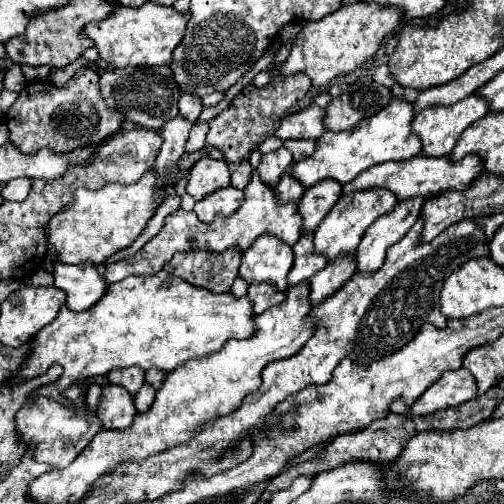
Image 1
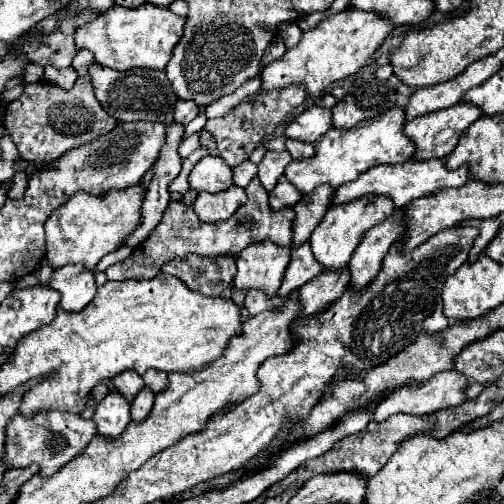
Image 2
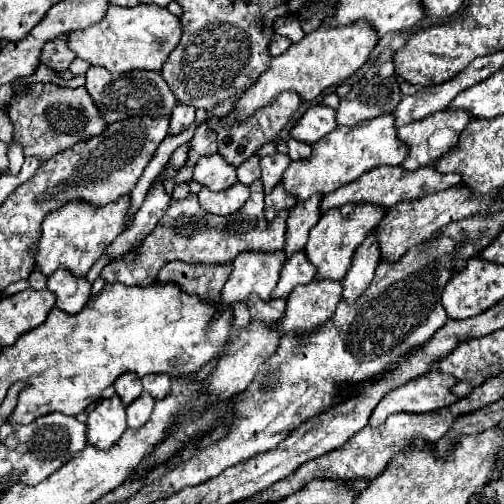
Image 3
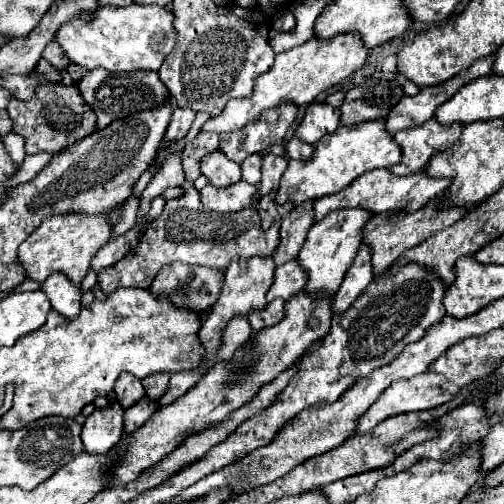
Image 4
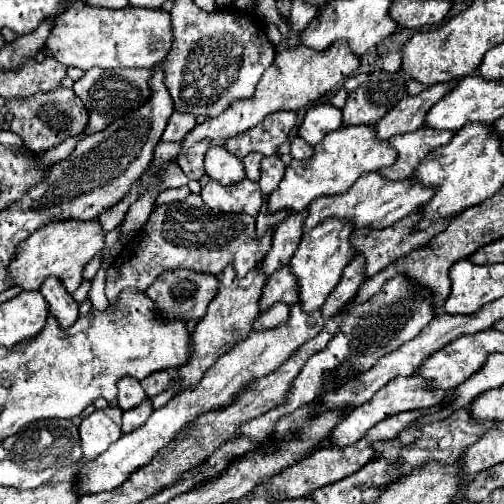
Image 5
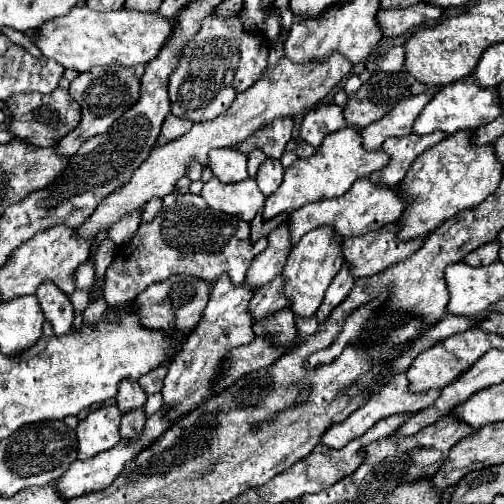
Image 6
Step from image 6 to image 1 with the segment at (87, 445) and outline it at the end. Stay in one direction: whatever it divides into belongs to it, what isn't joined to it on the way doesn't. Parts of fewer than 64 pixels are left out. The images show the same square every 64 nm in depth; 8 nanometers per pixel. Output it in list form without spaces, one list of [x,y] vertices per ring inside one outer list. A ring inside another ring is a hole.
[[[104,384],[98,404],[98,416],[104,428],[128,428],[136,416],[134,398],[120,386]]]

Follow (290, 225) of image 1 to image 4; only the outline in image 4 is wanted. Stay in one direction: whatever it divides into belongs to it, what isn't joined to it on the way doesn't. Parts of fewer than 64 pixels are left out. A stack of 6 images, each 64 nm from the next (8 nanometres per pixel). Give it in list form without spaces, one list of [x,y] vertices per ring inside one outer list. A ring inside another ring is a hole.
[[[192,188],[182,198],[166,202],[164,212],[150,222],[138,246],[120,262],[98,272],[98,284],[104,294],[114,292],[120,286],[150,288],[156,274],[176,260],[224,270],[232,262],[232,256],[242,256],[240,264],[244,268],[250,256],[272,256],[272,252],[276,252],[276,244],[280,244],[280,220],[276,220],[268,230],[262,230],[256,208],[244,208],[232,214],[216,214],[204,208],[198,190]]]

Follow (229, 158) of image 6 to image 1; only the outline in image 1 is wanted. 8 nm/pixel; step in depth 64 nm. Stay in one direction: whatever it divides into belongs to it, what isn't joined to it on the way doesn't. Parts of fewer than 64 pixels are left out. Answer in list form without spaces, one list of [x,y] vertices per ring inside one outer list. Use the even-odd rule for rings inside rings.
[[[202,158],[194,164],[194,168],[188,176],[186,192],[198,202],[204,196],[216,192],[218,188],[226,188],[226,186],[230,186],[228,164],[224,160]]]

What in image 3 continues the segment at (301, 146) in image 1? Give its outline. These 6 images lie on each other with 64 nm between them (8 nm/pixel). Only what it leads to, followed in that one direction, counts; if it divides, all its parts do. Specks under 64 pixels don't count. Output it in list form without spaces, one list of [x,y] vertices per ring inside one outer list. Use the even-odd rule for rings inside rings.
[[[294,138],[288,140],[288,156],[290,156],[292,160],[304,160],[304,158],[310,156],[310,152],[312,152],[310,144],[298,142],[298,140],[294,140]]]

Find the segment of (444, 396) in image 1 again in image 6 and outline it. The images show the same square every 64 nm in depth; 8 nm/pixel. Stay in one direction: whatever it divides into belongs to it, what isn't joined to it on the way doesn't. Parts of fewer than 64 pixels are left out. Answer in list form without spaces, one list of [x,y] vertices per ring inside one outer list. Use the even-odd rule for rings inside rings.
[[[396,374],[388,384],[384,384],[384,388],[380,388],[378,392],[374,392],[374,394],[370,396],[370,400],[368,400],[364,406],[360,406],[356,412],[352,412],[344,422],[340,422],[340,424],[328,428],[328,432],[322,436],[322,444],[324,444],[324,446],[330,446],[330,448],[344,448],[344,444],[352,442],[354,438],[360,438],[360,436],[362,436],[368,428],[372,428],[378,420],[388,418],[388,416],[392,416],[392,414],[402,414],[402,412],[414,414],[414,412],[424,410],[424,408],[428,408],[430,404],[434,404],[438,396],[440,396],[438,390],[436,390],[436,392],[434,392],[434,390],[428,390],[428,392],[412,392],[408,378],[406,378],[404,374]]]

